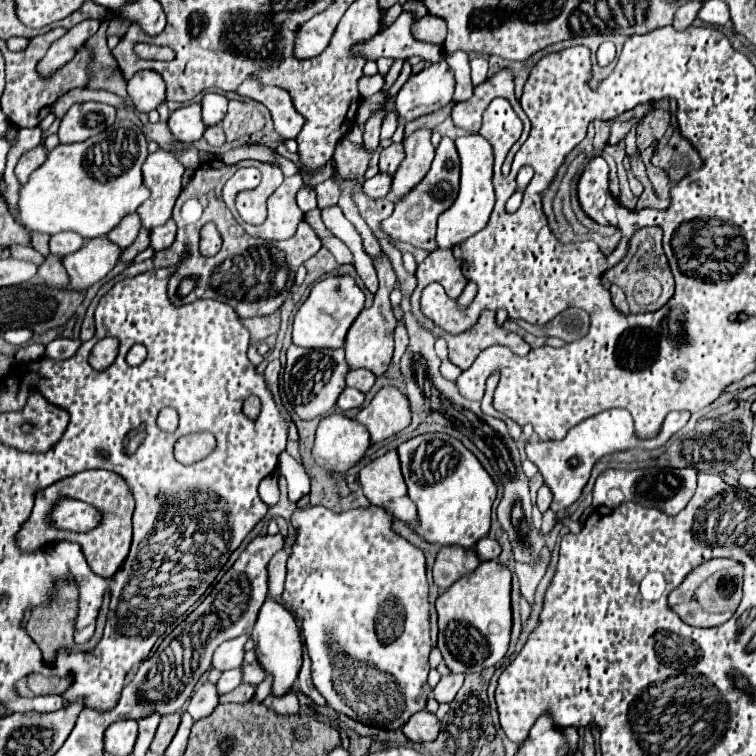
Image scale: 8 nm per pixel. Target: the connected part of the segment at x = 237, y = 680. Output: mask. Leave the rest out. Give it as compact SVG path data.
M233 668L233 670L225 670L217 682L217 688L219 688L219 694L225 694L225 692L231 692L235 690L239 684L243 682L243 672L241 668Z

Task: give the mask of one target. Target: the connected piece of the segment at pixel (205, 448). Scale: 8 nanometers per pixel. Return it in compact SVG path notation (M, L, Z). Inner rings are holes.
M197 432L197 434L187 434L181 436L175 444L175 458L181 464L193 464L197 460L203 460L205 456L211 454L215 448L215 438L211 432Z

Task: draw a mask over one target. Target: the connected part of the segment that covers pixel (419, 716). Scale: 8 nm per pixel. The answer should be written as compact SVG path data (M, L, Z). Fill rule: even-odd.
M421 710L403 726L403 734L413 742L433 742L441 730L441 722L435 714Z

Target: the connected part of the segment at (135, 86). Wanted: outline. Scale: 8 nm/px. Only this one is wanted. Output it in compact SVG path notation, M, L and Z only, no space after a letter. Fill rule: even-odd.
M137 72L127 82L127 92L131 102L139 112L149 114L165 100L165 84L157 72Z

